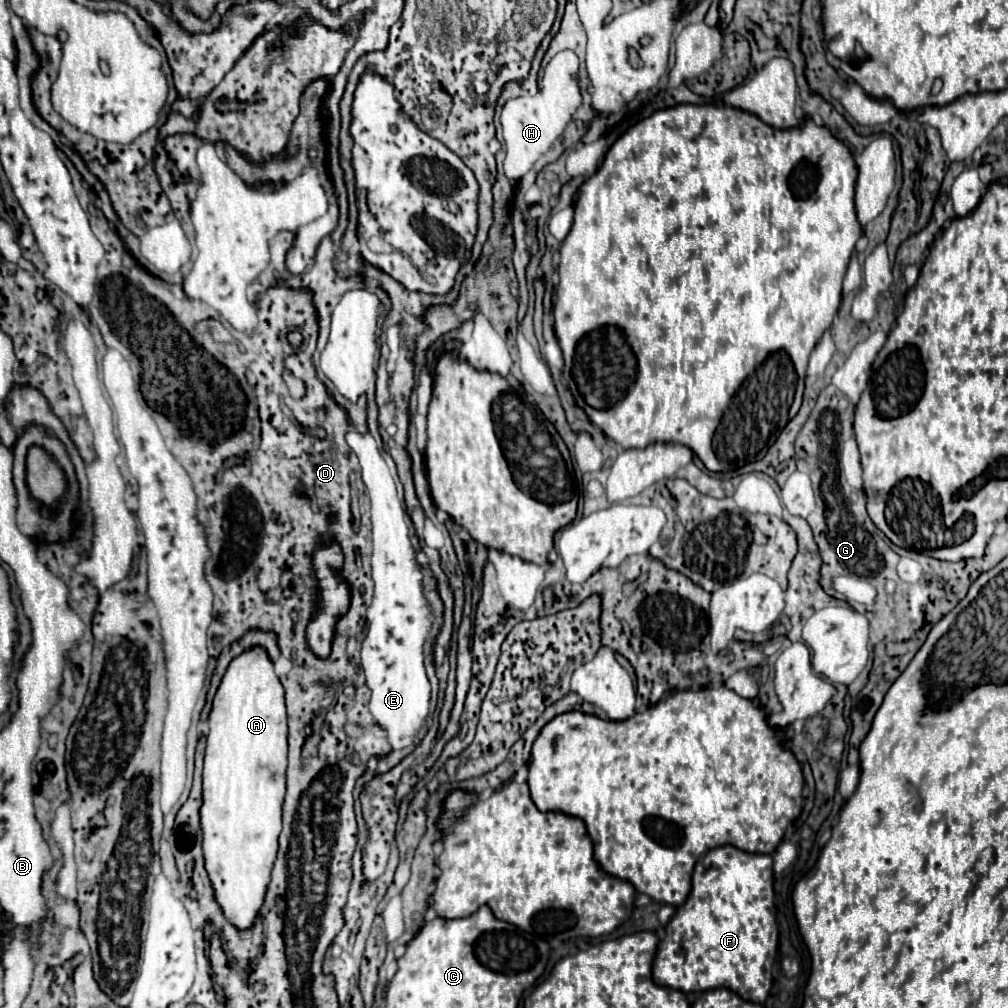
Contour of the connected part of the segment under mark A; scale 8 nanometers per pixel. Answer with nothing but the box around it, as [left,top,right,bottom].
[199,647,287,931]

